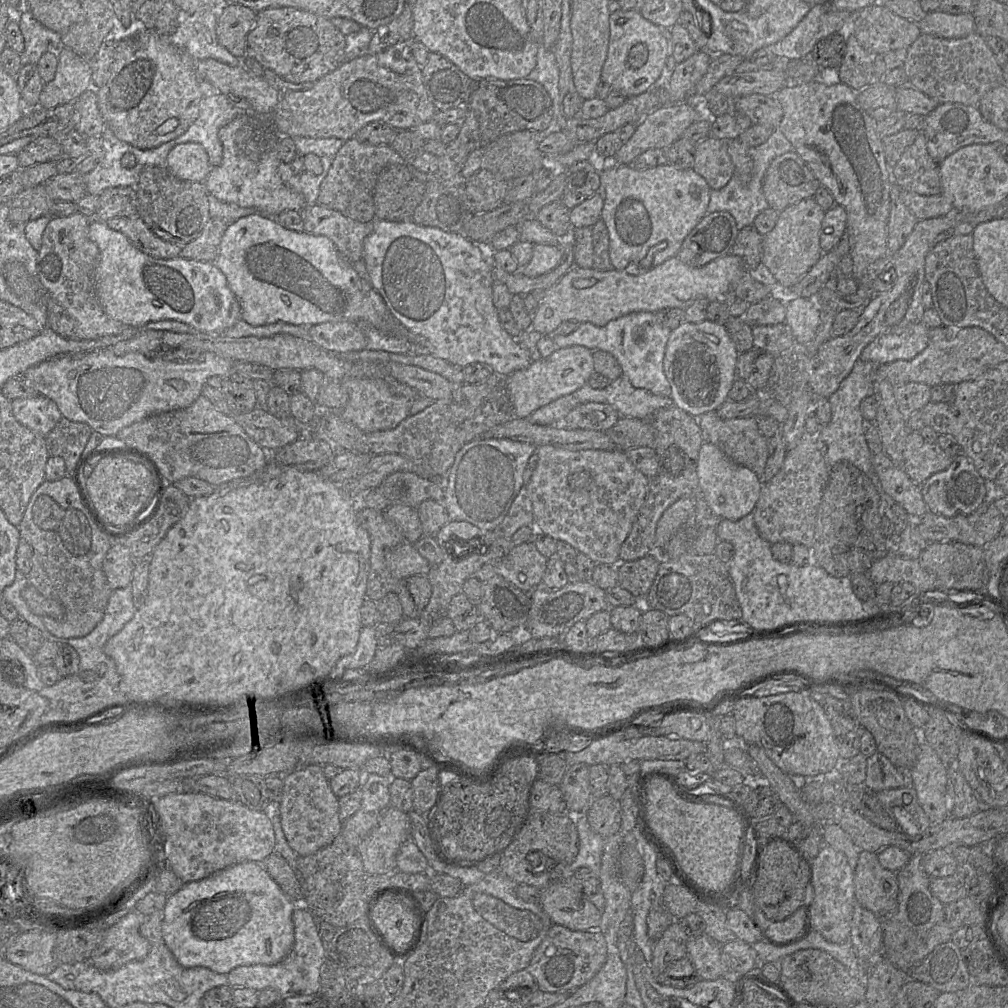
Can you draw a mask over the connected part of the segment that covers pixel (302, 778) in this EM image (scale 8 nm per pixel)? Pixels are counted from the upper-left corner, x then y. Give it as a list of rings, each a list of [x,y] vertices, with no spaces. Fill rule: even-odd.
[[[323,766],[298,767],[284,775],[284,791],[279,802],[281,826],[289,846],[300,856],[308,856],[328,846],[341,834],[338,798],[333,793]]]

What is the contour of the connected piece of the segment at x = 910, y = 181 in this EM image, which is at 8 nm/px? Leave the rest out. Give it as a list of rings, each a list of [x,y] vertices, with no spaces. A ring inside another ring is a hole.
[[[920,133],[892,169],[892,178],[903,190],[922,196],[941,195],[940,164],[929,155],[927,144],[926,135]]]

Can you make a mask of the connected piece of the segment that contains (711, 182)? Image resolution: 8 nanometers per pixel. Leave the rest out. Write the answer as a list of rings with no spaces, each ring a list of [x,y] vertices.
[[[708,137],[697,143],[694,171],[701,175],[712,190],[719,190],[735,175],[728,153],[727,141]]]

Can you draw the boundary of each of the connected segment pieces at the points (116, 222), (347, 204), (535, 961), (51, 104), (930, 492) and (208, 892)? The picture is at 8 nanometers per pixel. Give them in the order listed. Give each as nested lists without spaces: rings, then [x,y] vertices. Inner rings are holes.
[[[138,215],[134,217],[113,217],[106,224],[124,234],[144,254],[156,259],[173,259],[180,256],[182,247],[157,236]]]
[[[355,138],[347,140],[339,150],[321,184],[318,204],[336,210],[353,220],[366,223],[375,218],[374,190],[381,171],[392,164],[406,164],[391,145],[372,146],[363,144]]]
[[[553,924],[535,950],[527,970],[535,977],[541,991],[576,990],[599,972],[606,958],[607,944],[601,931],[574,931],[565,926]]]
[[[61,46],[58,50],[58,66],[52,81],[45,83],[38,105],[53,109],[59,105],[74,102],[92,87],[90,61],[73,50]]]
[[[963,453],[957,455],[946,470],[930,476],[921,485],[921,491],[928,511],[945,517],[973,513],[984,502],[986,495],[985,479],[975,468],[973,461]]]
[[[245,861],[215,872],[202,880],[185,883],[176,893],[168,896],[166,905],[163,909],[163,941],[172,952],[177,962],[185,968],[206,967],[216,973],[227,975],[232,969],[239,966],[249,966],[255,964],[273,965],[282,961],[290,953],[293,947],[294,925],[292,922],[292,913],[294,909],[295,903],[291,899],[287,898],[279,885],[264,869],[261,862]]]

